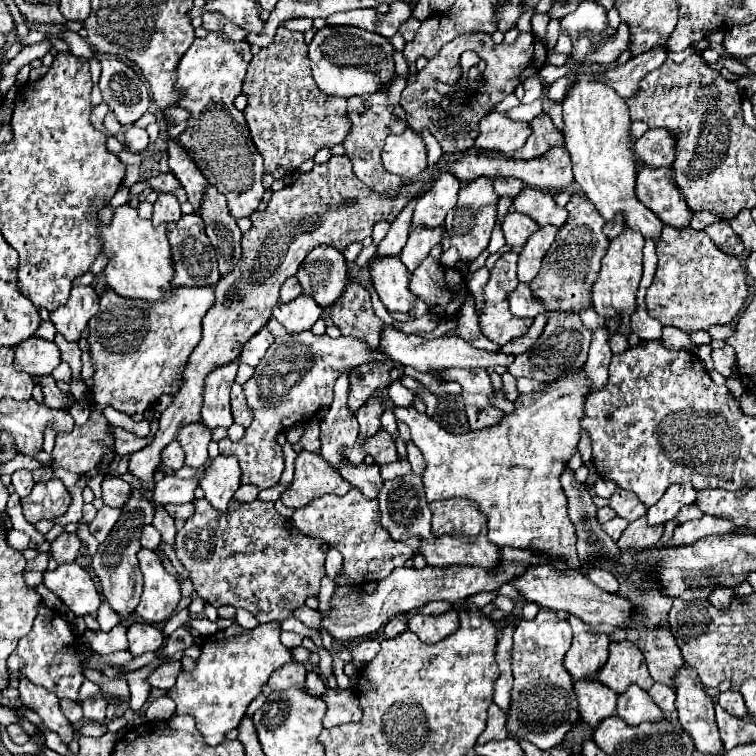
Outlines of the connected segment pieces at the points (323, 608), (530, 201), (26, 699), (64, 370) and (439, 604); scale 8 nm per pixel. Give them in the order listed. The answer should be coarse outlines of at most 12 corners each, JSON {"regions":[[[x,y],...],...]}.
{"regions":[[[325,576],[318,594],[318,609],[323,616],[330,611],[335,584]],[[533,187],[513,199],[519,213],[539,225],[561,227],[567,211],[553,195]],[[21,677],[19,699],[63,743],[75,739],[57,695]],[[63,361],[51,375],[56,381],[71,383],[71,369]],[[445,601],[427,603],[421,611],[425,615],[441,615],[453,609]]]}

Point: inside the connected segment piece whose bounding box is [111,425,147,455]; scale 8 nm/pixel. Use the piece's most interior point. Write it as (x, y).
(125, 442)

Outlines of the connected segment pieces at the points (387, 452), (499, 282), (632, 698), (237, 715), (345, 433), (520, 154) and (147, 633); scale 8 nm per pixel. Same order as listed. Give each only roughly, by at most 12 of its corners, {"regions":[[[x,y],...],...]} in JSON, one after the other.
{"regions":[[[385,429],[361,447],[379,467],[397,461],[395,439]],[[503,253],[485,285],[481,333],[497,345],[525,335],[533,319],[511,315],[517,253]],[[637,685],[617,699],[617,715],[629,725],[665,719]],[[279,621],[209,635],[167,691],[209,745],[295,661]],[[349,371],[321,421],[321,451],[331,467],[347,461],[359,435],[347,405]],[[547,113],[531,123],[531,135],[515,159],[535,159],[565,147],[565,135]],[[151,623],[129,625],[129,651],[135,657],[159,649],[163,633]]]}

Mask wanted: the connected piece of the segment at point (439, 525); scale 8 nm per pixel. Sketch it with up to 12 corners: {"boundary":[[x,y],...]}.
{"boundary":[[469,499],[433,501],[433,535],[479,537],[487,519]]}

